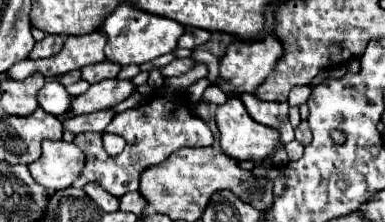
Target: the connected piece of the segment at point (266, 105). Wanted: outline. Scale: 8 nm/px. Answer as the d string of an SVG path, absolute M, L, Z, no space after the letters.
M243 93L241 95L241 101L243 105L247 107L249 115L261 123L261 125L267 125L267 127L275 127L279 133L281 133L281 143L287 145L289 141L293 141L293 127L287 119L287 111L289 111L289 105L287 103L269 103L269 101L261 101L257 99L255 95L251 93Z

